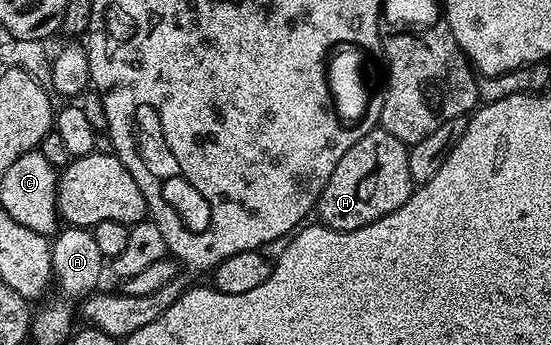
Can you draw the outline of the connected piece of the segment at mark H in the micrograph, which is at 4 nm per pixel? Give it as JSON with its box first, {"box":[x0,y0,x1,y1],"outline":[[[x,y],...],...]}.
{"box":[314,130,414,231],"outline":[[[365,130],[360,139],[346,149],[338,165],[334,165],[334,173],[330,173],[330,181],[326,181],[314,208],[323,226],[335,231],[362,229],[386,217],[386,213],[394,213],[394,209],[411,197],[414,184],[410,177],[409,144],[389,131],[375,130]]]}

